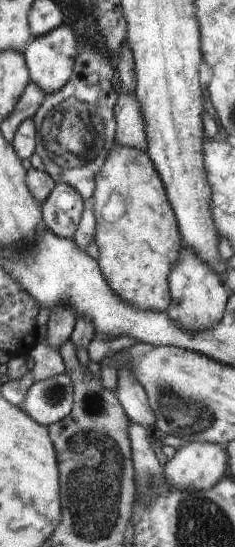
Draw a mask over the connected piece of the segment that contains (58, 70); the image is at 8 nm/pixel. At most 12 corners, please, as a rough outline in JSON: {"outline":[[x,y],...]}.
{"outline":[[69,25],[23,51],[30,80],[46,94],[65,87],[78,55]]}

